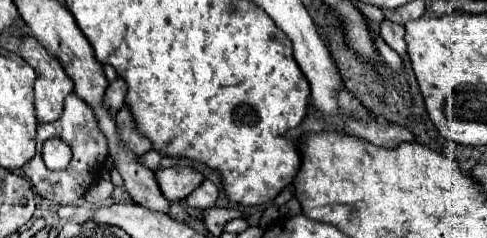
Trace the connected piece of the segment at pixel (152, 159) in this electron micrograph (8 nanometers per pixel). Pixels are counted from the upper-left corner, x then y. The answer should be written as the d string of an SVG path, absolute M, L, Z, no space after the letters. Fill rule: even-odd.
M146 152L146 156L142 156L142 158L138 158L138 162L142 164L142 166L146 166L146 168L150 168L150 170L156 170L158 168L158 164L160 164L160 160L162 160L162 154L158 154L158 152Z

